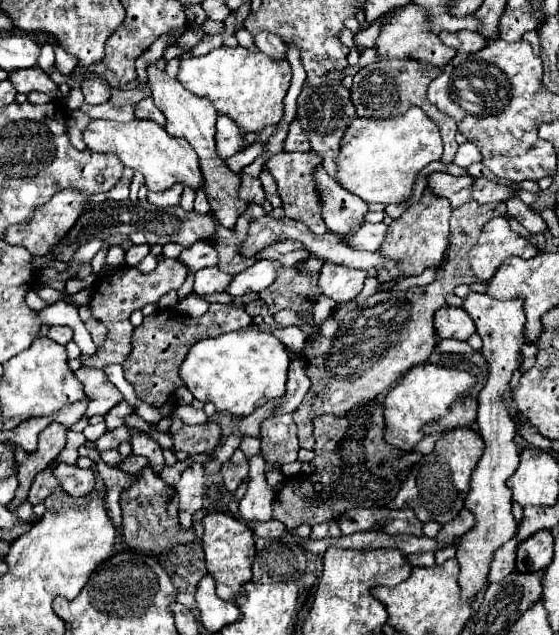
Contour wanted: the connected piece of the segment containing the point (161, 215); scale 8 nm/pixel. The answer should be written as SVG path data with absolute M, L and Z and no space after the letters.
M103 201L93 205L93 209L89 209L87 213L83 213L77 223L69 229L69 233L65 237L59 239L59 243L51 249L51 255L57 255L61 247L65 245L85 245L91 239L99 239L99 241L107 241L109 237L117 237L117 235L131 235L135 231L141 231L147 237L147 243L159 243L165 245L169 241L173 243L181 243L183 247L191 247L197 241L211 241L215 239L215 217L213 215L199 215L195 211L183 211L179 205L173 207L157 207L149 201Z

